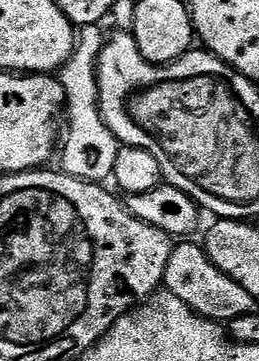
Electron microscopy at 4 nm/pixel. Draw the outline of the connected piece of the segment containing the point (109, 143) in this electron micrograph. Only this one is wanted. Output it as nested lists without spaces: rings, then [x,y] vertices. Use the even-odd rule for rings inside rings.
[[[83,24],[74,41],[68,62],[60,69],[60,79],[66,91],[65,115],[70,115],[70,129],[66,132],[66,145],[61,145],[61,171],[91,182],[106,182],[113,177],[119,142],[108,130],[98,105],[98,59],[108,36],[97,24]]]

